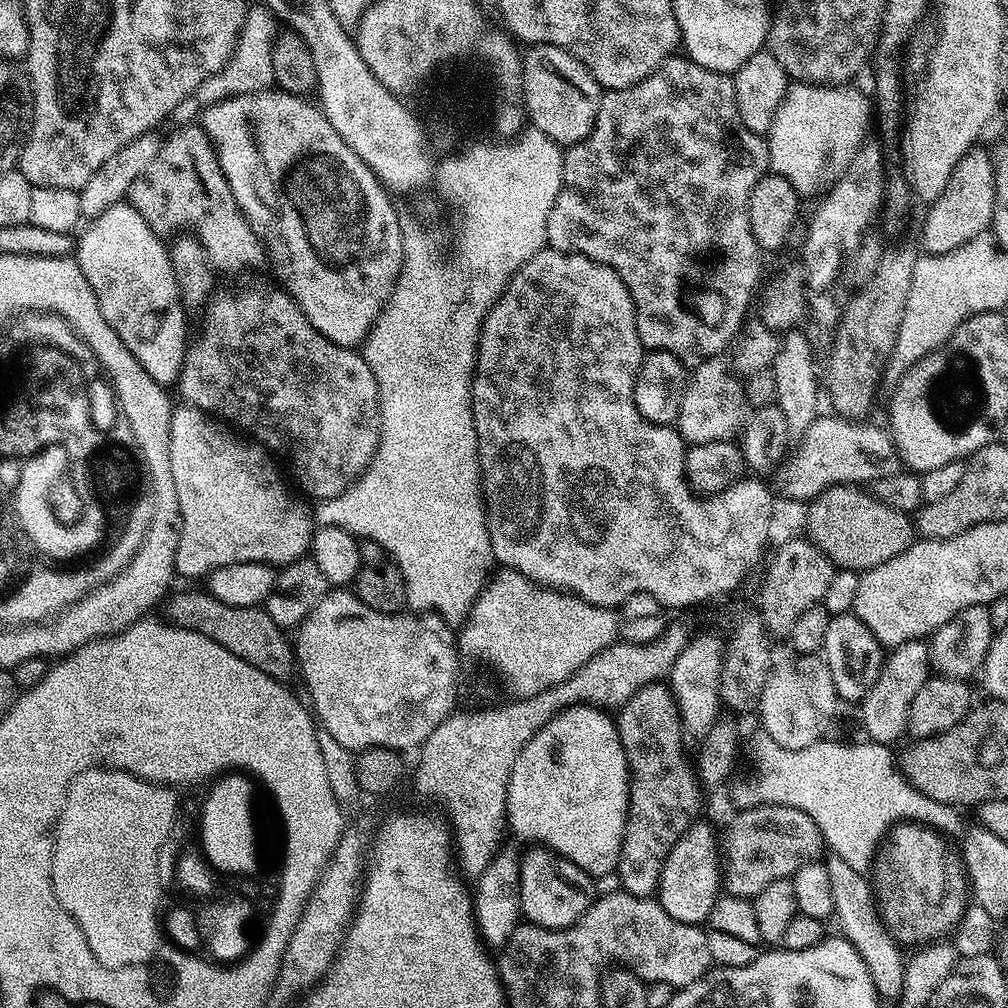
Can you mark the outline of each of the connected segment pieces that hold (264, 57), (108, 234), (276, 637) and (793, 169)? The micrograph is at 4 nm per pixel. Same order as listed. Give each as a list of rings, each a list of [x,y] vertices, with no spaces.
[[[263,6],[249,7],[244,25],[240,31],[240,37],[236,39],[236,48],[230,54],[226,66],[214,74],[214,78],[206,78],[198,90],[190,98],[186,98],[174,106],[171,119],[177,120],[175,123],[180,126],[188,126],[193,123],[192,120],[201,115],[203,109],[209,104],[217,104],[226,98],[234,98],[242,94],[254,94],[271,89],[274,84],[274,66],[272,65],[272,51],[274,42],[278,35],[278,21],[269,8]]]
[[[121,202],[110,206],[102,214],[91,217],[88,229],[81,234],[80,240],[74,244],[74,259],[82,274],[86,274],[86,282],[90,282],[90,290],[94,290],[94,298],[98,298],[98,310],[102,310],[102,318],[110,322],[111,328],[126,342],[126,350],[142,362],[142,367],[154,382],[165,386],[175,385],[180,377],[184,351],[188,349],[190,328],[184,321],[186,309],[180,301],[178,282],[174,282],[174,270],[170,266],[168,248],[165,241],[157,236],[156,231],[134,210],[131,204]]]
[[[206,590],[175,592],[173,591],[162,604],[162,616],[167,623],[218,642],[218,646],[230,650],[230,654],[242,658],[247,664],[262,670],[275,680],[284,682],[289,679],[287,676],[291,672],[293,675],[297,667],[293,641],[284,637],[287,636],[285,629],[280,628],[263,607],[226,606],[226,602],[218,602],[218,598],[214,598]]]
[[[799,82],[789,83],[788,93],[782,98],[782,102],[778,106],[778,110],[774,114],[774,122],[770,126],[770,130],[766,133],[766,143],[768,145],[768,162],[771,171],[775,175],[786,178],[786,182],[790,182],[790,186],[794,186],[794,190],[799,192],[801,197],[808,198],[817,192],[823,193],[829,186],[835,184],[837,178],[844,172],[844,167],[854,158],[854,154],[858,154],[858,150],[866,143],[864,136],[868,132],[868,120],[870,124],[870,117],[873,115],[874,108],[870,103],[869,97],[859,92],[853,86],[817,86],[814,84],[801,84]]]

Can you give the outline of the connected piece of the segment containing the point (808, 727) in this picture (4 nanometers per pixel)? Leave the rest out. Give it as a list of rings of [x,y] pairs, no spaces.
[[[823,655],[791,657],[785,664],[777,663],[768,676],[760,695],[758,713],[759,727],[778,742],[778,746],[790,750],[802,750],[818,742],[827,732],[836,716],[838,697],[834,690],[834,678],[830,678],[830,666],[826,666]]]

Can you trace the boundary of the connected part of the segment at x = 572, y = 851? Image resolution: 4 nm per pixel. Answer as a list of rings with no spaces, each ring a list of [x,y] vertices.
[[[575,704],[558,713],[526,746],[510,770],[506,798],[506,824],[520,840],[550,848],[578,866],[587,876],[612,876],[622,850],[628,817],[628,763],[618,738],[616,721],[605,709]]]

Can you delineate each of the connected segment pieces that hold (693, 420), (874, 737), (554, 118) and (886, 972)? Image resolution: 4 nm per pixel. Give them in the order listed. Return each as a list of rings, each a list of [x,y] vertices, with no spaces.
[[[723,355],[711,356],[691,369],[674,425],[685,445],[732,440],[745,423],[744,385],[741,377],[730,367],[729,361],[727,364],[724,359]]]
[[[911,640],[902,646],[891,649],[884,657],[884,664],[880,668],[878,678],[874,686],[859,701],[860,724],[869,741],[874,744],[895,745],[895,740],[902,737],[908,730],[908,715],[910,714],[910,702],[918,690],[928,680],[930,665],[928,663],[928,645],[924,640]]]
[[[549,44],[531,45],[522,56],[522,107],[531,127],[561,146],[582,142],[594,130],[602,89],[592,71],[566,50]]]
[[[829,855],[825,861],[830,886],[833,887],[835,910],[834,920],[840,923],[839,931],[862,954],[862,962],[870,970],[870,978],[874,978],[876,993],[885,1001],[899,1001],[903,994],[904,969],[906,956],[903,956],[901,945],[888,932],[887,926],[880,915],[875,897],[875,890],[869,877],[847,865],[842,858]]]

